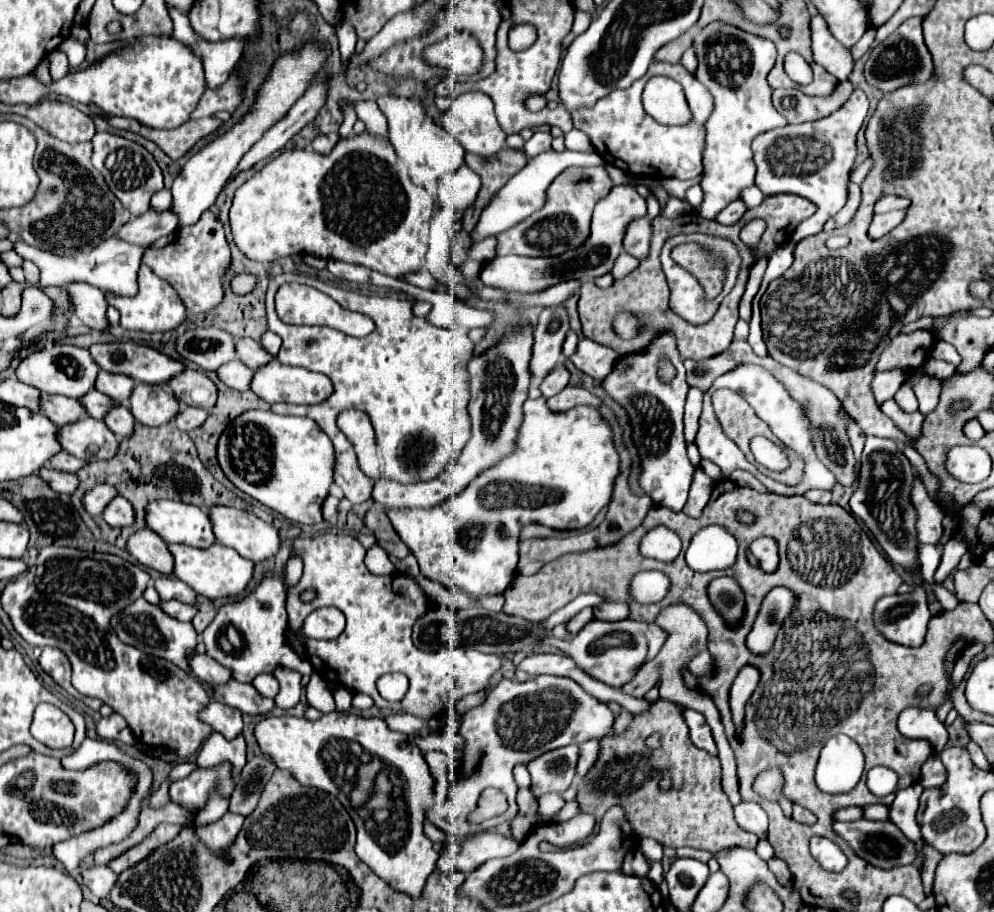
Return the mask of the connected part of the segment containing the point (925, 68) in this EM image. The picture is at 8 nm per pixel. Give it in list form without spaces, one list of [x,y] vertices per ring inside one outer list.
[[[907,19],[903,21],[893,35],[889,35],[883,43],[879,43],[867,63],[865,63],[865,79],[871,87],[879,89],[881,93],[893,93],[905,85],[915,85],[915,83],[925,83],[933,77],[933,59],[923,43],[923,33],[921,33],[921,19]]]

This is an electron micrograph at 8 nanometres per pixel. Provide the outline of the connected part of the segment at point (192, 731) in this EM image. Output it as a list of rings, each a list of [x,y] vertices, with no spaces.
[[[43,547],[35,565],[21,577],[9,581],[1,593],[1,603],[15,631],[33,647],[59,647],[73,665],[73,687],[87,697],[97,697],[115,713],[123,715],[135,739],[147,747],[175,751],[181,759],[195,753],[211,735],[211,727],[199,719],[199,711],[209,705],[209,697],[201,681],[173,665],[171,661],[149,657],[135,647],[129,647],[109,631],[109,619],[131,601],[139,599],[149,583],[149,575],[121,557],[107,553],[89,553],[71,547]]]

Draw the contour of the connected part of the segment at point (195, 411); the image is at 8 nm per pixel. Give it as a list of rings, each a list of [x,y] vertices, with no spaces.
[[[185,407],[177,413],[175,417],[175,427],[181,429],[181,431],[191,431],[195,427],[199,427],[205,419],[207,419],[207,413],[205,409],[199,409],[199,407]]]

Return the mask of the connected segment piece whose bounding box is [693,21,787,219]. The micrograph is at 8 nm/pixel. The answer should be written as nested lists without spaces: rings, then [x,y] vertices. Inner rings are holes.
[[[711,21],[693,37],[695,55],[699,67],[695,77],[713,95],[715,107],[709,115],[707,147],[705,147],[705,175],[701,181],[705,199],[697,213],[705,219],[713,219],[725,205],[735,201],[741,189],[753,185],[755,163],[751,153],[751,141],[769,129],[783,127],[787,121],[771,105],[771,87],[767,73],[775,65],[775,45],[769,39],[745,33],[735,25],[723,21]]]

